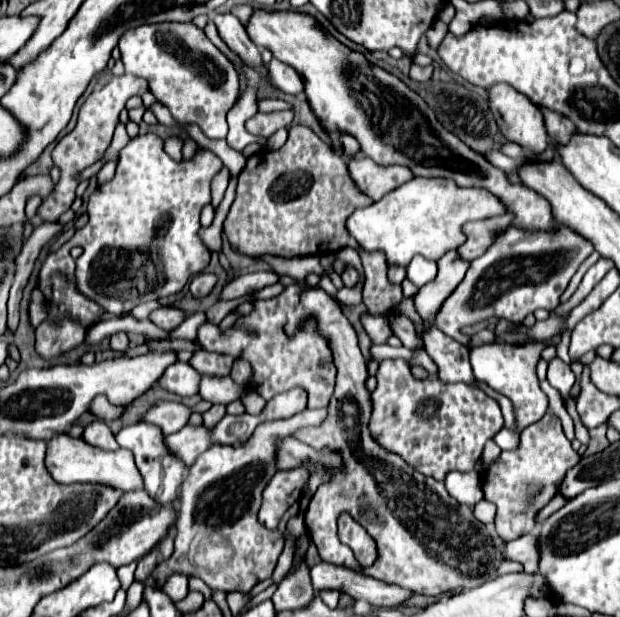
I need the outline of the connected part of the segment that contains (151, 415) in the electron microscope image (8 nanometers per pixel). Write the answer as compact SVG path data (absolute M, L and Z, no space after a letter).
M156 401L144 415L142 421L158 425L164 435L180 431L190 417L190 409L178 401Z

